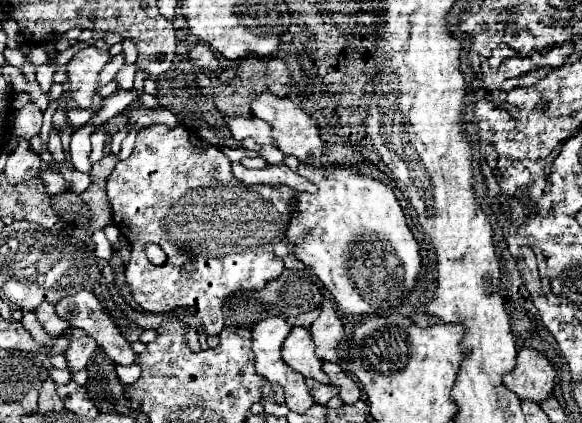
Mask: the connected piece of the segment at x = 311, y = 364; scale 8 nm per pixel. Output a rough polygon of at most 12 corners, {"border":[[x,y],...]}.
{"border":[[291,328],[283,360],[305,378],[329,384],[309,328]]}

